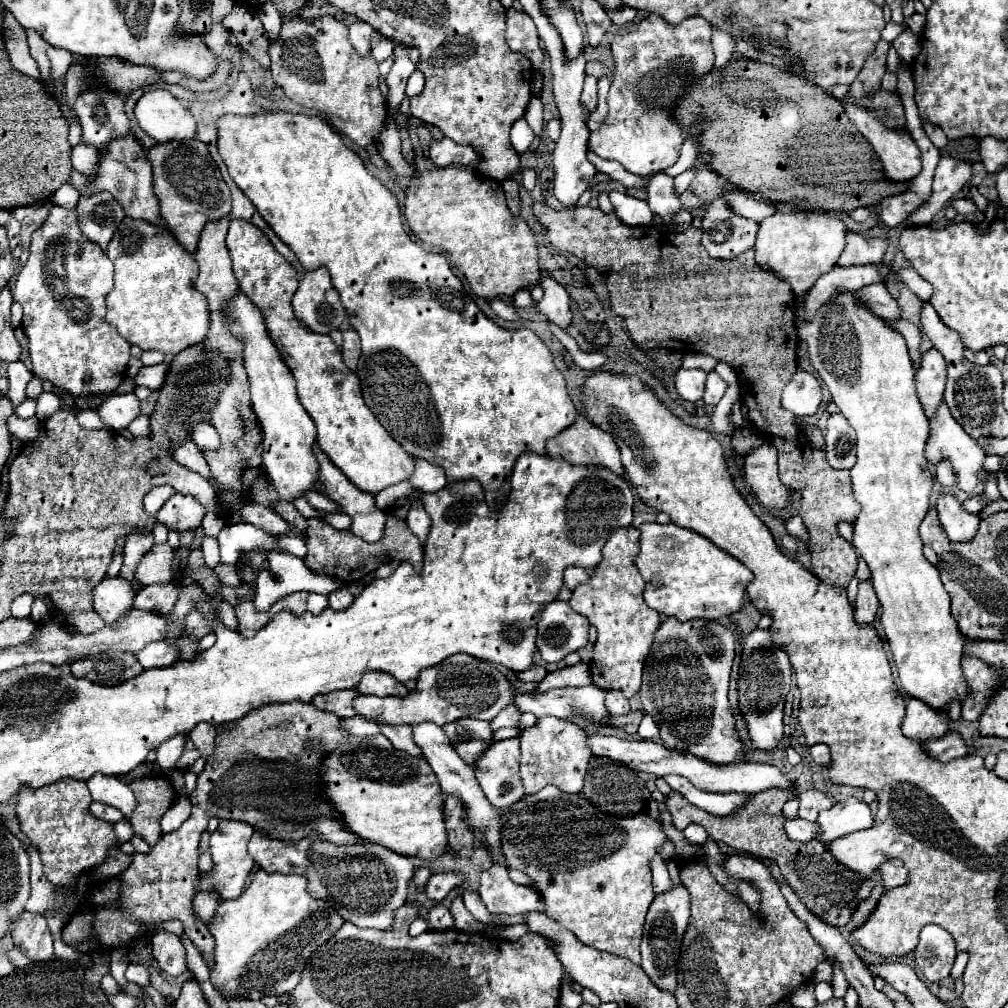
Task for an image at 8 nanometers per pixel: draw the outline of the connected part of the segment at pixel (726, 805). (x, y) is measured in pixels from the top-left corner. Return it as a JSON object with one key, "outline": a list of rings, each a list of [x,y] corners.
{"outline":[[[668,775],[666,783],[672,787],[672,791],[686,797],[692,805],[716,815],[726,817],[732,815],[736,809],[742,809],[748,803],[748,793],[710,793],[694,787],[690,781],[686,781],[680,775]]]}

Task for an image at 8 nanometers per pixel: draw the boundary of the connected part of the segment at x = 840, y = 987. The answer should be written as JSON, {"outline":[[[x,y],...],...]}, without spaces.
{"outline":[[[842,971],[840,973],[834,973],[834,997],[842,999],[844,993],[846,993],[846,989],[848,989],[848,981],[846,981],[844,973]]]}

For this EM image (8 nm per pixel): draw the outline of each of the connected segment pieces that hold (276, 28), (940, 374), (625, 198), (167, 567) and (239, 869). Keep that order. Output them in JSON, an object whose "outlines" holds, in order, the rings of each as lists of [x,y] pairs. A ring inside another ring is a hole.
{"outlines":[[[[264,3],[264,7],[258,13],[260,13],[262,25],[264,25],[268,37],[274,41],[280,35],[280,29],[282,29],[282,17],[280,17],[280,13],[276,11],[276,7],[272,3]]],[[[928,349],[922,357],[922,369],[916,373],[916,391],[918,399],[926,411],[932,415],[940,401],[944,399],[944,385],[946,385],[946,361],[938,349]]],[[[612,191],[612,193],[610,193],[610,201],[612,201],[612,205],[614,205],[616,217],[618,217],[624,225],[644,227],[644,225],[650,225],[650,223],[652,223],[654,213],[650,211],[650,207],[648,207],[646,201],[636,199],[636,197],[630,197],[630,195],[620,193],[620,191]]],[[[168,543],[154,545],[136,567],[136,579],[142,585],[154,585],[154,583],[170,583],[172,579],[178,581],[178,575],[172,571],[172,557],[174,551]]],[[[226,819],[220,821],[218,829],[210,835],[210,855],[212,855],[214,869],[206,875],[206,877],[208,877],[206,881],[202,881],[202,875],[200,875],[198,893],[202,893],[202,891],[216,891],[220,901],[238,899],[238,897],[242,895],[246,877],[248,877],[248,873],[250,873],[252,867],[254,867],[254,861],[252,861],[252,857],[248,855],[248,841],[250,841],[252,833],[254,833],[252,827],[248,827],[246,823],[226,821]]]]}

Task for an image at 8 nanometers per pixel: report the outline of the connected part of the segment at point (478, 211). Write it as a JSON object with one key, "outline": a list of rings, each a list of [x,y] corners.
{"outline":[[[442,167],[442,169],[416,171],[406,189],[404,215],[416,239],[452,257],[452,263],[464,273],[474,295],[486,301],[492,301],[500,295],[512,297],[512,293],[516,293],[518,289],[526,289],[530,287],[530,284],[539,283],[534,233],[530,231],[530,227],[526,225],[522,217],[514,217],[508,211],[508,205],[506,205],[506,199],[498,181],[480,177],[470,167]]]}

